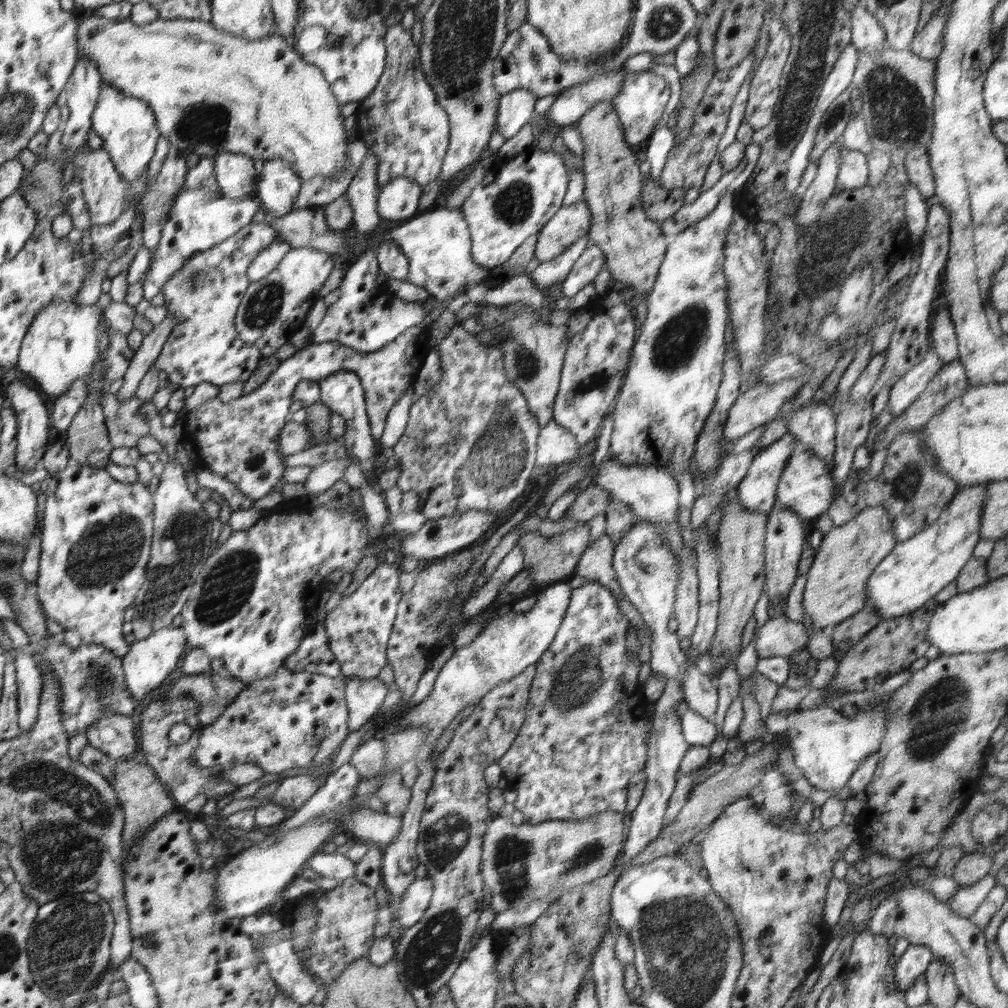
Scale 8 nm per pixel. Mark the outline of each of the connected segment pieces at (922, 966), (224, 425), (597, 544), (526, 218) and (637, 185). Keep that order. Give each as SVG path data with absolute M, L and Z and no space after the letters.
M910 945L895 963L895 981L903 993L915 978L925 973L933 952L926 945Z
M310 344L297 351L250 394L243 394L232 402L210 399L184 420L183 439L195 447L199 465L233 482L242 494L255 501L277 488L280 476L288 470L286 454L278 449L280 434L286 426L286 414L292 404L292 392L298 382L319 382L337 372L316 372L316 346Z
M602 534L587 546L577 564L574 575L585 578L583 583L600 583L608 588L618 600L623 600L624 593L616 581L612 568L612 557L615 542L606 534Z
M531 148L518 156L506 159L493 171L486 174L459 208L469 226L472 240L470 256L475 264L485 269L492 269L510 259L518 246L526 241L526 238L530 238L531 234L538 233L546 222L560 210L569 183L569 171L566 169L562 157L553 151L542 151L536 148Z
M612 101L590 107L578 120L576 130L584 142L583 200L591 212L588 238L600 246L613 280L634 288L638 294L650 294L670 239L663 234L661 223L650 220L643 209L640 161L626 144Z

